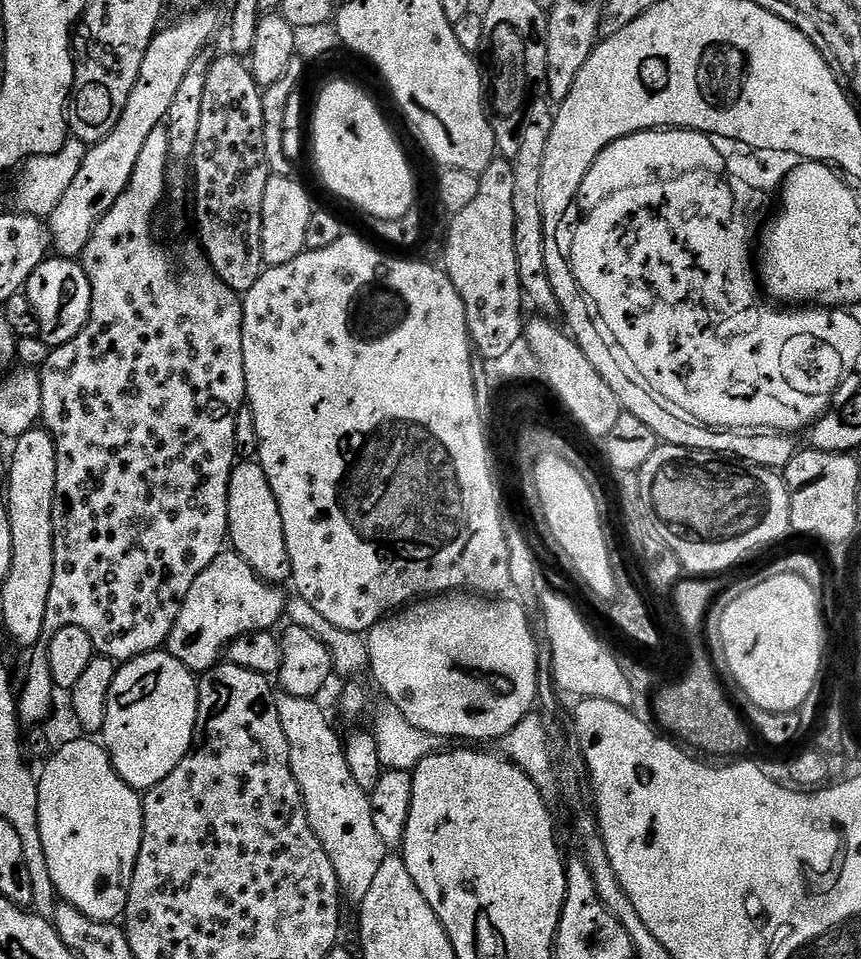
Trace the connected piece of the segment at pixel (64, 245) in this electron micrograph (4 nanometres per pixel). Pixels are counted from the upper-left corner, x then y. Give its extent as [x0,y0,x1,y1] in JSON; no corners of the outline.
[47,6,220,257]

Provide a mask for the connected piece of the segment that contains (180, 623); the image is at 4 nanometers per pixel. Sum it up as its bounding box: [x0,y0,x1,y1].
[166,550,286,674]

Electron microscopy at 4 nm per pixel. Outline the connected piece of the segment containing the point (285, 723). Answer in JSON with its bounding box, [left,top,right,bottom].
[277,694,390,906]

